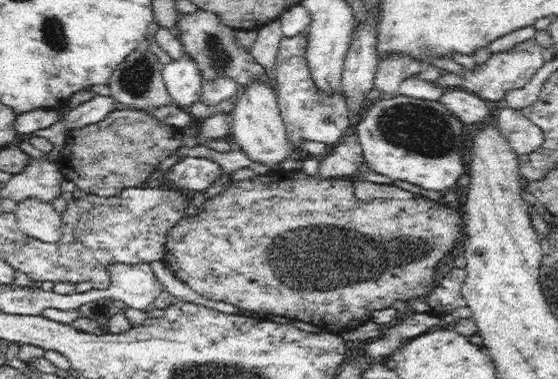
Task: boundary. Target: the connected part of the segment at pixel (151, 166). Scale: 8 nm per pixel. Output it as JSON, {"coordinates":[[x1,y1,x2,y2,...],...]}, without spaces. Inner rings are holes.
{"coordinates":[[114,108,102,121,91,123,80,129,69,130,56,164,64,179,73,181,84,194,94,194,104,198,116,196,130,187,142,186,150,174,156,171,156,165,186,144,182,141,182,134,176,126,162,123,141,109]]}

